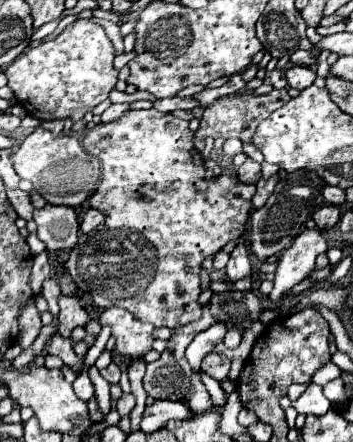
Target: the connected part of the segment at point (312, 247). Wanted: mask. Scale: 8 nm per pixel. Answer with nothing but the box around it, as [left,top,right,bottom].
[268,228,328,302]

